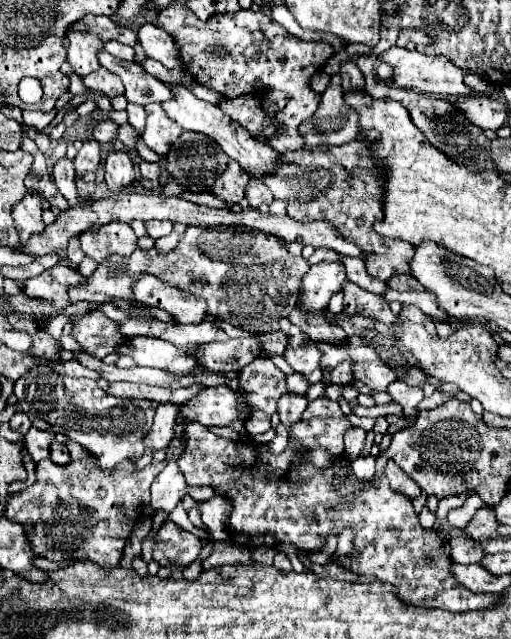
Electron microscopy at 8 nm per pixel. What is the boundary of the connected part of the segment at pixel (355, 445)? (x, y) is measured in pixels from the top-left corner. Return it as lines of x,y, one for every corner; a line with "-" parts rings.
353,427
345,433
345,455
355,461
365,445
365,431
361,427

